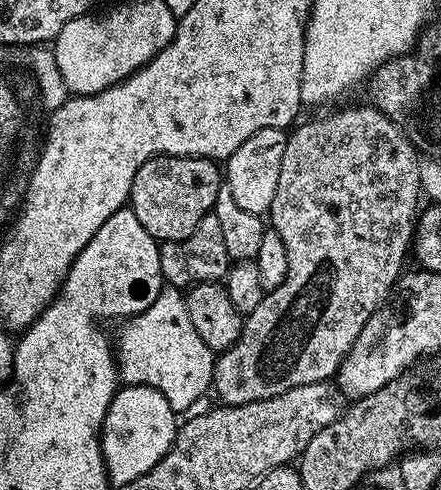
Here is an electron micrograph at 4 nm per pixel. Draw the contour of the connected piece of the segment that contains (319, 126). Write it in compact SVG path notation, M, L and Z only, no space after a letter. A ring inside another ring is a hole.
M365 106L346 107L343 111L326 115L323 119L314 119L311 123L299 122L289 132L284 149L284 162L280 165L280 185L276 185L276 197L272 197L272 205L268 212L269 226L276 233L280 233L280 241L284 241L284 249L288 249L288 277L284 277L282 284L276 290L266 294L260 301L260 305L256 305L256 309L252 309L252 313L245 316L238 340L227 351L223 351L217 356L214 364L212 391L213 394L216 393L222 398L219 400L223 404L239 407L252 401L271 399L288 389L296 389L300 385L325 383L333 380L337 376L342 362L346 360L346 354L354 348L354 342L373 320L370 318L377 313L378 306L386 299L386 294L393 287L395 290L396 284L403 274L402 262L406 259L406 250L409 247L411 250L412 240L416 235L416 216L420 211L418 195L420 199L423 194L420 181L420 158L418 159L417 153L414 152L416 147L409 134L399 124L389 119L377 107Z

